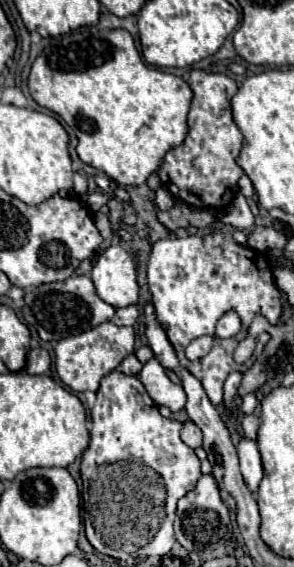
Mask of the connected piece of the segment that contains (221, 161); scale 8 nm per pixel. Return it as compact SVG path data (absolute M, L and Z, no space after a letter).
M191 71L189 85L193 89L193 103L189 111L189 133L183 145L171 149L159 169L161 187L175 199L197 209L223 209L237 191L237 181L243 169L237 165L243 135L231 117L231 95L237 83L223 73Z

